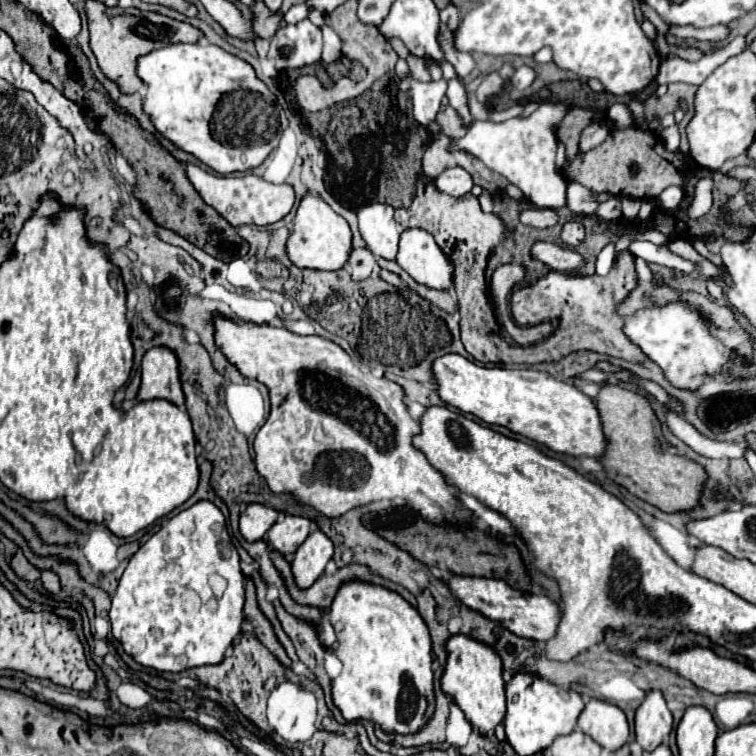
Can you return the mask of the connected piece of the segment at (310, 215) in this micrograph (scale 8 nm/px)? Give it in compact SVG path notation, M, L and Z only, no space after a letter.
M307 194L297 208L295 216L295 232L289 236L287 254L289 260L297 268L313 268L313 270L341 270L351 256L353 250L353 234L343 216L339 216L331 206L319 200L313 194Z

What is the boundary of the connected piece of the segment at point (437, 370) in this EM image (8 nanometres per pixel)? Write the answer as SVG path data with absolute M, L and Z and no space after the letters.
M449 354L435 360L433 374L445 404L451 404L465 414L473 414L487 424L505 426L515 434L545 444L553 452L569 456L601 458L607 450L595 402L573 384L555 380L547 372L487 368L473 364L463 356Z

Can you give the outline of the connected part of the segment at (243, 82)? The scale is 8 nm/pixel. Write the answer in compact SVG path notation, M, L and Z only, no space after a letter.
M197 42L197 44L171 44L169 48L159 48L157 52L149 52L147 56L141 56L139 64L137 64L137 74L141 76L141 80L145 82L145 102L143 102L143 110L151 116L151 120L155 122L155 128L169 138L175 146L183 148L185 152L193 154L195 158L199 158L203 164L211 166L215 172L219 174L233 174L233 172L247 172L259 164L265 162L265 158L271 154L273 148L277 148L279 144L279 134L281 130L285 130L289 126L289 120L285 116L285 110L281 108L281 104L277 102L277 96L267 88L267 84L255 74L253 66L247 64L245 60L225 52L223 48L215 46L215 44L207 44L207 42Z

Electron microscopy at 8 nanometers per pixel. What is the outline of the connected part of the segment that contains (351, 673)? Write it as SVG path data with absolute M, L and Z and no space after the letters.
M351 580L337 590L329 620L337 634L333 654L343 662L343 672L331 680L331 694L343 718L373 720L395 734L417 732L435 706L431 640L417 608L389 588Z

